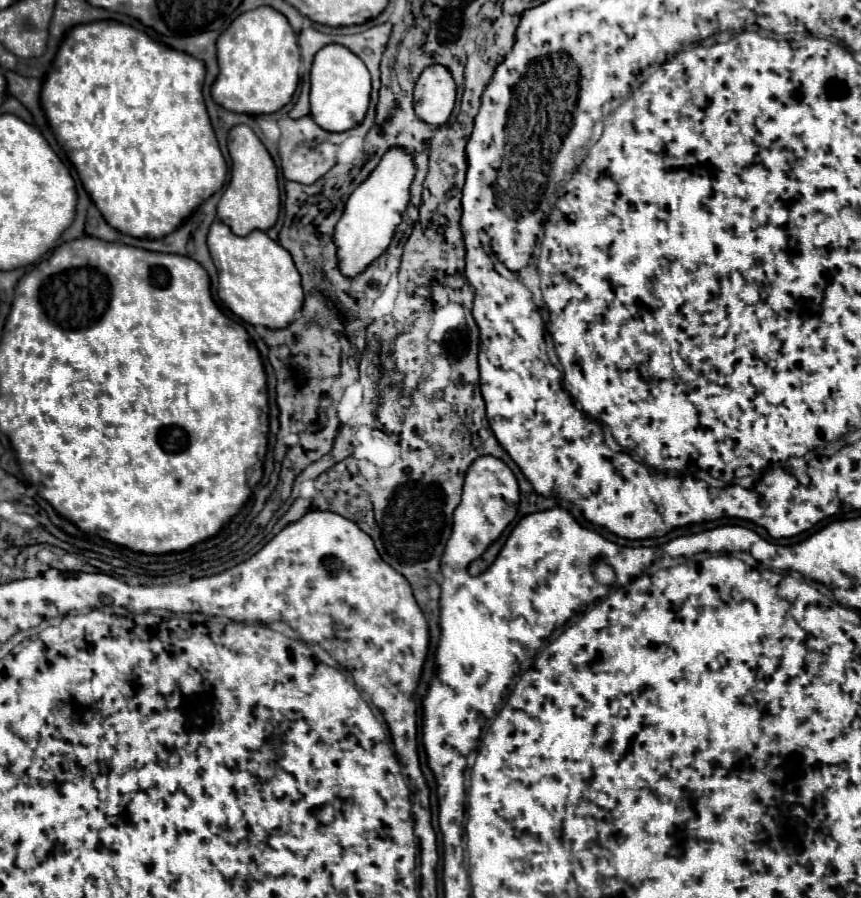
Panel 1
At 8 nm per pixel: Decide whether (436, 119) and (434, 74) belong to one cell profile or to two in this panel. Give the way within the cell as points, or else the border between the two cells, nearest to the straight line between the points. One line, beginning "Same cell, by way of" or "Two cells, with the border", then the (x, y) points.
Same cell, by way of (436, 97)

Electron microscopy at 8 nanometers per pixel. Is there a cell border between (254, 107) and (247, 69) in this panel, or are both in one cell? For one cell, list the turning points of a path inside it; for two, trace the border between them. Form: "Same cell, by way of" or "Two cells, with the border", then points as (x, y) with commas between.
Same cell, by way of (246, 89)

